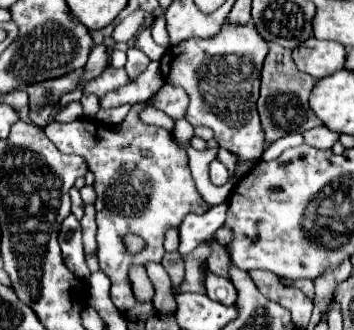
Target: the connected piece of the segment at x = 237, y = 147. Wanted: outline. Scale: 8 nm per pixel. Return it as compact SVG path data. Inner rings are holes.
M226 19L212 39L194 37L182 41L176 47L168 47L160 63L166 81L184 87L190 97L186 119L194 127L210 127L214 131L216 143L236 153L240 161L260 159L264 151L264 131L256 111L256 101L266 53L268 43L260 37L252 21L246 25L236 25Z

